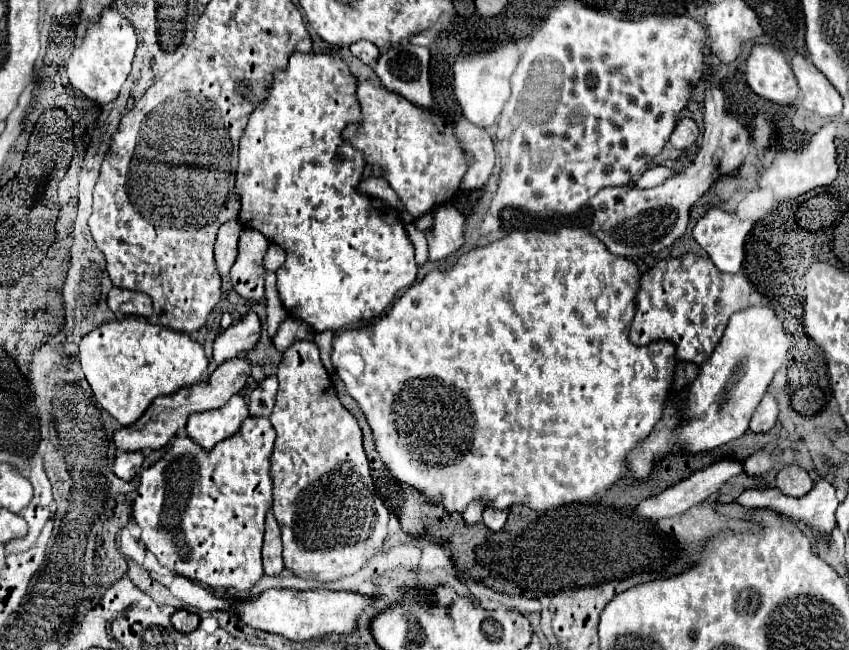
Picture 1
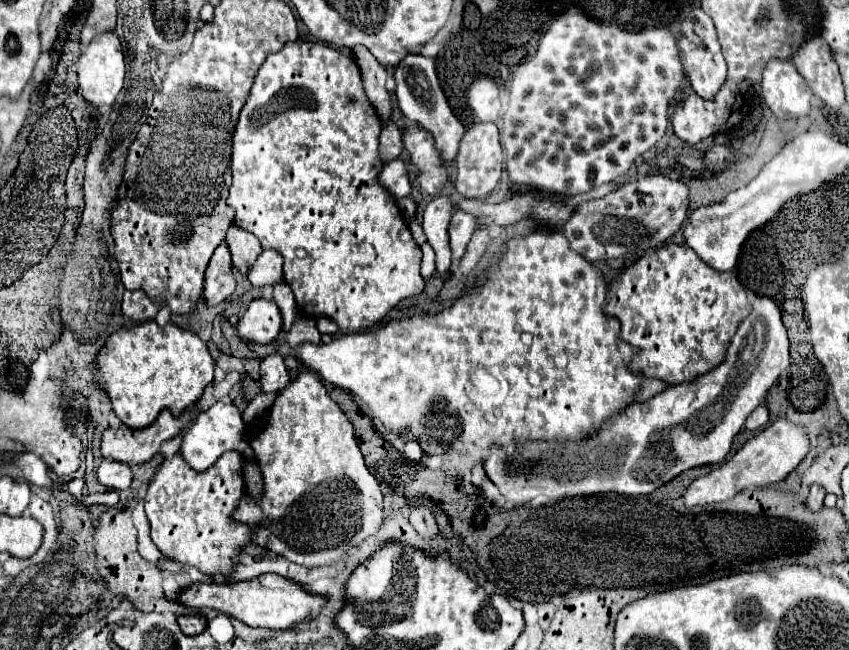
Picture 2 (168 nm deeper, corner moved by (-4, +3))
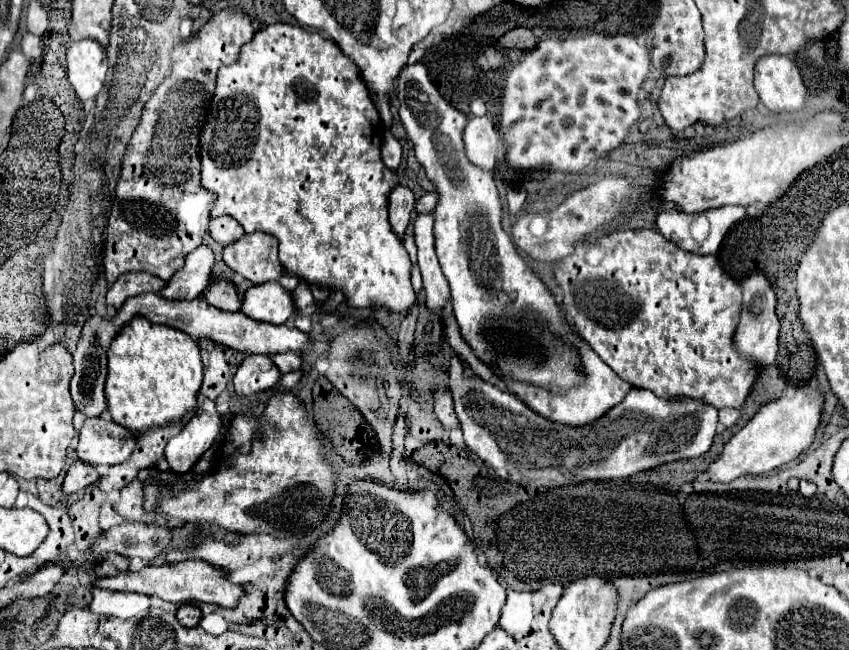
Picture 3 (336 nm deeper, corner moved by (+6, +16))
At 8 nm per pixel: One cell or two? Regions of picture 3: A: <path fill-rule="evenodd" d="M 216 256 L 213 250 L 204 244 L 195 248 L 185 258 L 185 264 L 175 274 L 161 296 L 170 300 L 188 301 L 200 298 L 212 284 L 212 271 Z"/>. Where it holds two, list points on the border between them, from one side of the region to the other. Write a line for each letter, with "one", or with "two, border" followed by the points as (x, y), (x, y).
A: one

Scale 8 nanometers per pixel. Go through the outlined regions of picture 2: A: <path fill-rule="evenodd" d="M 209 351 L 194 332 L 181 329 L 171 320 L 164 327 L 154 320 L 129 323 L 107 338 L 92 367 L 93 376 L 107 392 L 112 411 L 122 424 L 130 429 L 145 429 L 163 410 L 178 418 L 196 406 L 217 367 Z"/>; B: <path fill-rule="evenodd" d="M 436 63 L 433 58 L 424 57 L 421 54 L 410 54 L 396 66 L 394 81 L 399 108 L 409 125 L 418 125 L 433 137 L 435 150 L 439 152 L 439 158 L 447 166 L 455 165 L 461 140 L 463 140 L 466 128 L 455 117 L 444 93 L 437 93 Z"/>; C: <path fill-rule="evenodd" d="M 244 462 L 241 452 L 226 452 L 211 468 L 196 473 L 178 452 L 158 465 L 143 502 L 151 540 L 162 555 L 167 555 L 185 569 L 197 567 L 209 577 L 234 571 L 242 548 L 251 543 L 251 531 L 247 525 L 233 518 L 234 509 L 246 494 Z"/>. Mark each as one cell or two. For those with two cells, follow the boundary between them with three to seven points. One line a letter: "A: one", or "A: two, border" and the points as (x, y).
A: one
B: one
C: one

